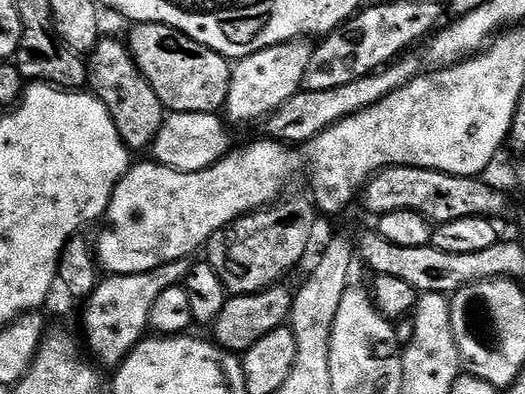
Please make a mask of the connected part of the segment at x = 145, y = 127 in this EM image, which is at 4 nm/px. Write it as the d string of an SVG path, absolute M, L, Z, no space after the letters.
M101 37L90 57L87 59L88 81L91 93L101 98L114 120L120 139L129 151L147 151L156 141L158 132L164 127L166 111L162 100L150 88L142 72L132 59L132 52L123 41L116 38Z

